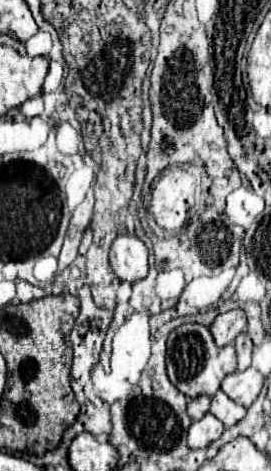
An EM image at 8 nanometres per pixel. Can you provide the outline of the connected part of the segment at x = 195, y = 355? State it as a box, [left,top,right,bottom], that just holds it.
[166,324,236,398]

